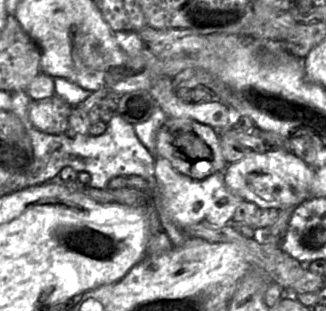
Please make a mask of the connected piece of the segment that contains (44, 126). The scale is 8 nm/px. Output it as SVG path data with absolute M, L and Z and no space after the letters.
M57 95L31 100L28 114L32 125L48 134L62 134L69 130L68 119L72 106Z

